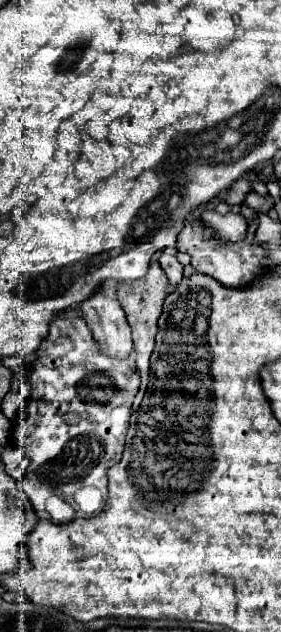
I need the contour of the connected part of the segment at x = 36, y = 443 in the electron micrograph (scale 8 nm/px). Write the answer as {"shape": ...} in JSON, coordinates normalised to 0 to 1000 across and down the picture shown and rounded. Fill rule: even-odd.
{"shape":[[[292,503],[185,506],[171,532],[149,538],[121,560],[128,570],[114,573],[100,633],[107,658],[57,684],[64,699],[78,699],[78,709],[107,725],[107,737],[78,759],[78,775],[114,791],[114,801],[142,823],[228,829],[285,816],[306,816],[263,794],[263,766],[335,766],[349,769],[349,775],[384,772],[384,744],[434,725],[456,665],[470,655],[470,633],[491,620],[498,598],[484,582],[463,579],[463,573],[413,573],[399,566],[377,566],[349,554],[349,544]]]}

